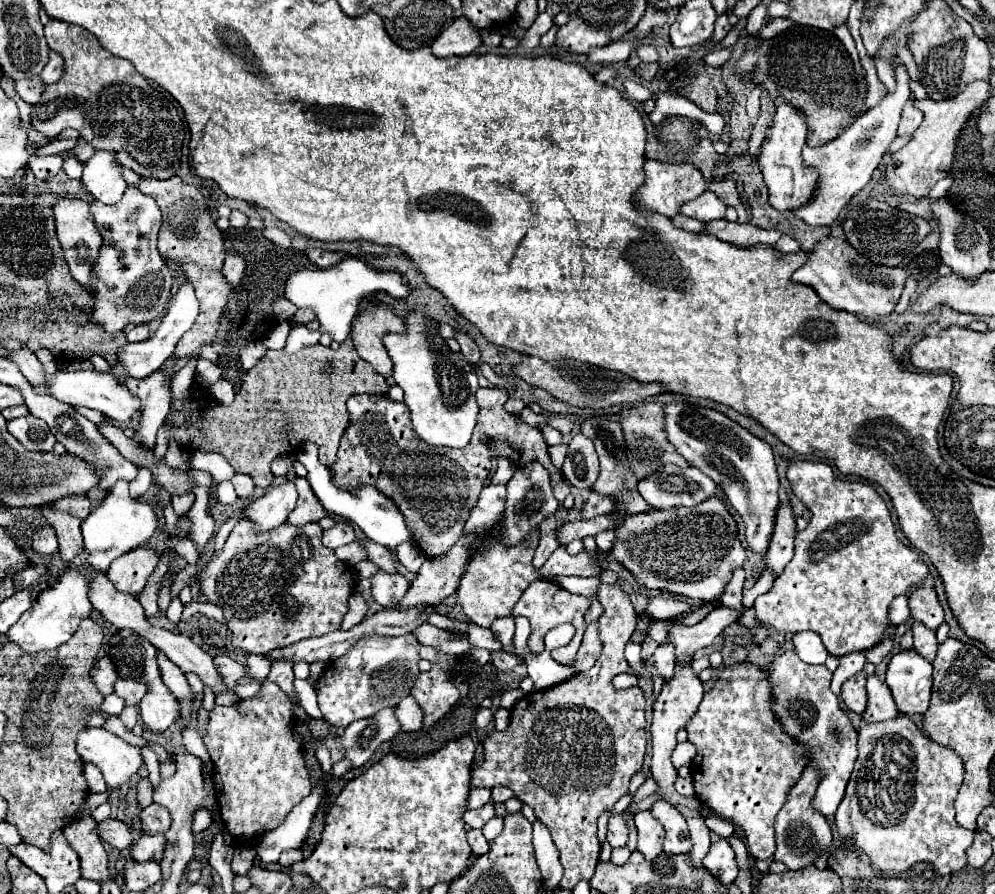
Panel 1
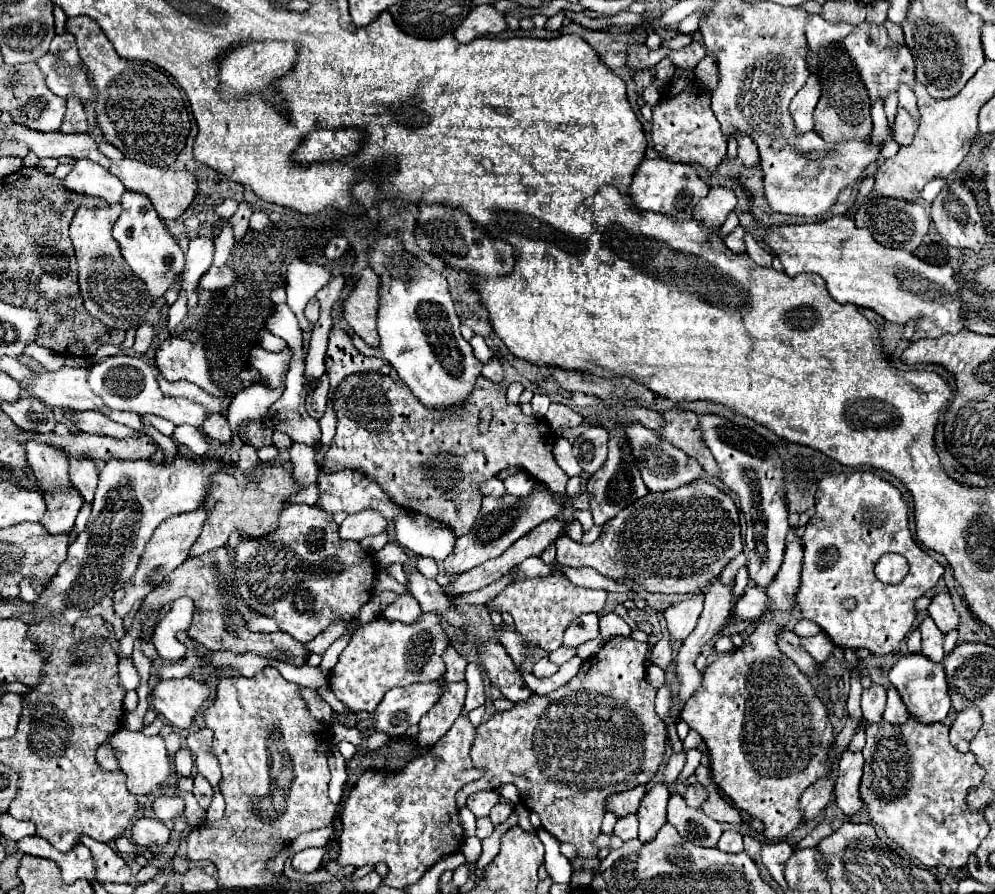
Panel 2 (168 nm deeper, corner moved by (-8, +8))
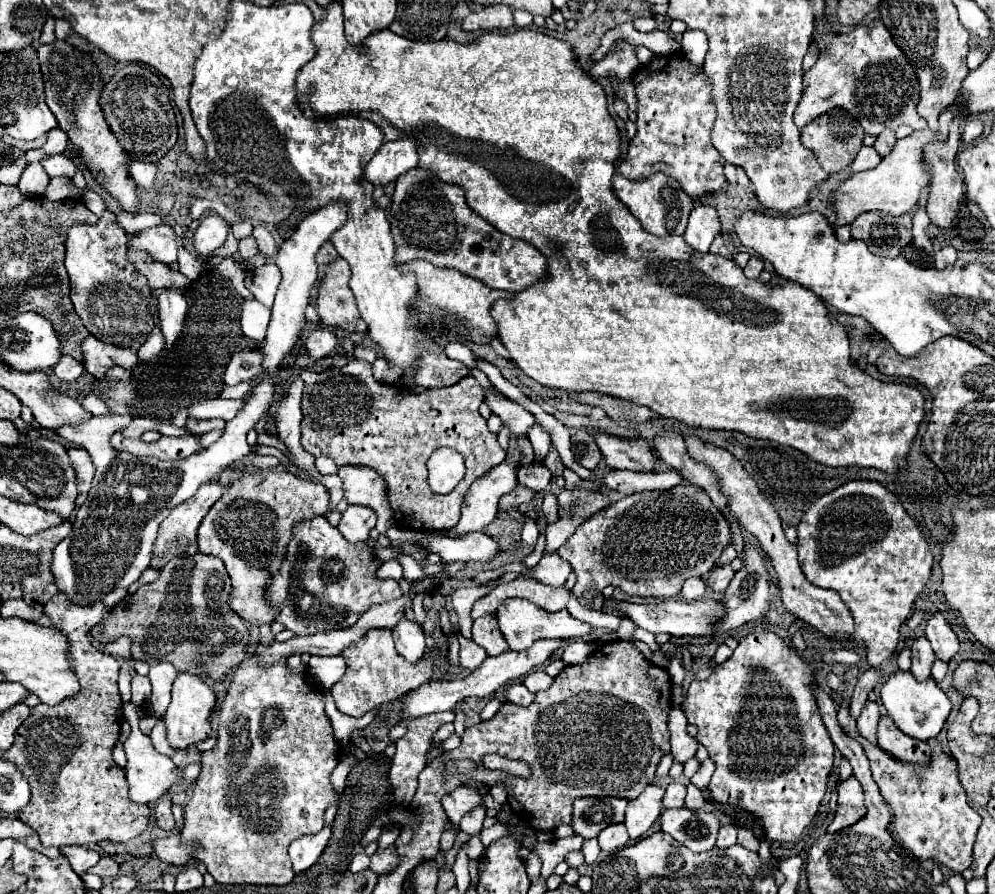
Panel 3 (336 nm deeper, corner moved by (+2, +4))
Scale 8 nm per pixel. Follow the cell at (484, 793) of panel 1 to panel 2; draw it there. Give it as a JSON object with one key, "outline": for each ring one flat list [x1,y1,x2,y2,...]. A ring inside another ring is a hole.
{"outline":[[464,806,459,810,461,826,464,828,466,837,474,836,476,831,476,817,469,808]]}

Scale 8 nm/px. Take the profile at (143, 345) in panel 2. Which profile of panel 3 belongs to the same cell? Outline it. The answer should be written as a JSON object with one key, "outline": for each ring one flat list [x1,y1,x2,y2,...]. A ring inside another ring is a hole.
{"outline":[[94,336,84,338,80,348,82,348,82,364,84,364,86,372,92,374,94,378,102,378,106,374,106,370,110,370,114,366,132,368,138,362,138,358,132,350,104,344,104,342,96,340]]}

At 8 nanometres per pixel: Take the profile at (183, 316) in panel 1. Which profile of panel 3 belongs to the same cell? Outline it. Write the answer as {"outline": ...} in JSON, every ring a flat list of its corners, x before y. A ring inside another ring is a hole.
{"outline":[[218,214,206,216,204,220,200,220,200,226,194,232,192,238,194,252,200,256,208,256,212,250,224,244,228,230,230,230,230,222,226,222,222,216]]}

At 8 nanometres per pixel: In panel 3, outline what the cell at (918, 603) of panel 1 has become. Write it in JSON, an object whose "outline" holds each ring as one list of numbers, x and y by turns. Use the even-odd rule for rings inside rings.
{"outline":[[936,612,928,620,926,638,932,644,934,656,942,662,950,662,954,658,954,654,958,652,958,638,956,638,954,630,948,626,948,622,944,620,944,616,940,612]]}

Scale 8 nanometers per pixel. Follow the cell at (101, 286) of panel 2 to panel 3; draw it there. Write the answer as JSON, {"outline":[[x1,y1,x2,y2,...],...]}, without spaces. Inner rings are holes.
{"outline":[[110,210,96,226,76,224,66,240,66,270,72,288,70,298,86,330,106,344,130,346,138,352,158,324,158,302,152,298,146,278,126,260,126,240]]}

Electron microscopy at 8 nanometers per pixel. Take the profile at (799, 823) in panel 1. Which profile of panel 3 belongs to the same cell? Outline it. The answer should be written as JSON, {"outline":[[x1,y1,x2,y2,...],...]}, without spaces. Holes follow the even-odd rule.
{"outline":[[876,668,866,670,866,672,858,678,858,682,856,682,856,686,854,686,854,692,852,692,852,700,850,700,850,714,852,714,852,718,858,718,858,714,860,714,862,706,864,706,864,702,868,700,868,694,870,694,880,682,882,682,882,672,876,670]]}

